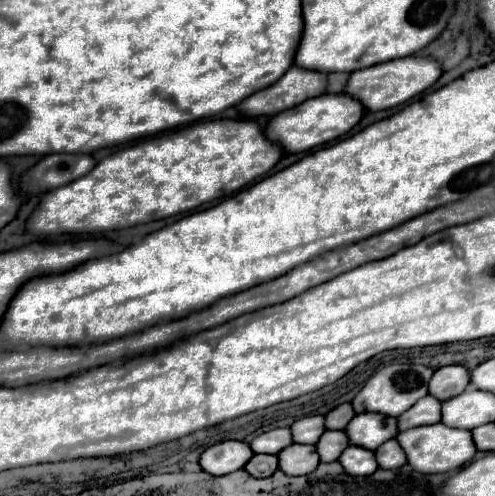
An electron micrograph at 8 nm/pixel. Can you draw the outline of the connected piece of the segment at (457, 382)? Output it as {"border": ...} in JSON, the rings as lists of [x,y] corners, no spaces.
{"border":[[[448,365],[434,371],[428,383],[428,393],[438,401],[446,401],[452,399],[454,395],[460,395],[468,385],[470,385],[468,371],[462,365]]]}

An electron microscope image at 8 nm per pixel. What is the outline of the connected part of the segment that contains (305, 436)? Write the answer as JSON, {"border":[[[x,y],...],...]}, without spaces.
{"border":[[[322,415],[302,417],[302,419],[298,419],[298,421],[292,423],[290,431],[292,431],[292,441],[294,443],[314,445],[316,439],[320,439],[320,435],[326,431],[324,429],[324,417]]]}

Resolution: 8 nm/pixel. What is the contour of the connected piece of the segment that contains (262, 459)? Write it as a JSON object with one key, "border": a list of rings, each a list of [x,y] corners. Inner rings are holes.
{"border":[[[252,455],[252,459],[244,465],[244,471],[248,471],[252,477],[262,479],[272,475],[278,469],[276,455]]]}

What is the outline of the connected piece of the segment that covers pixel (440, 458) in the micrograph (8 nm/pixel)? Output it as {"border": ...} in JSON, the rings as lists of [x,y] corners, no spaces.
{"border":[[[442,423],[436,425],[424,425],[424,427],[416,427],[416,429],[408,429],[400,435],[396,435],[396,441],[400,443],[400,447],[406,453],[408,465],[418,471],[418,473],[446,473],[446,471],[454,471],[460,469],[462,465],[466,465],[474,453],[476,447],[472,443],[472,435],[470,431],[462,431],[462,429],[452,429],[446,427]]]}

